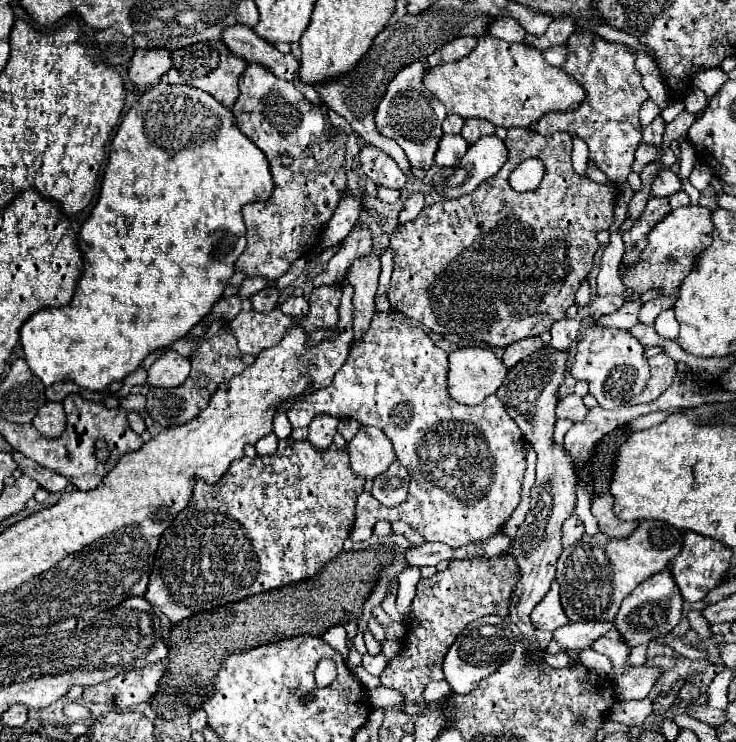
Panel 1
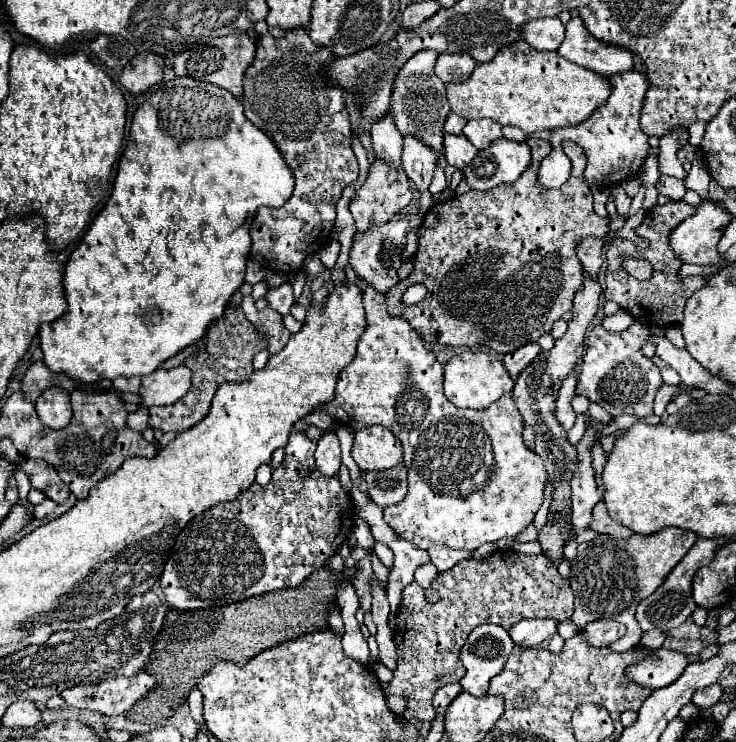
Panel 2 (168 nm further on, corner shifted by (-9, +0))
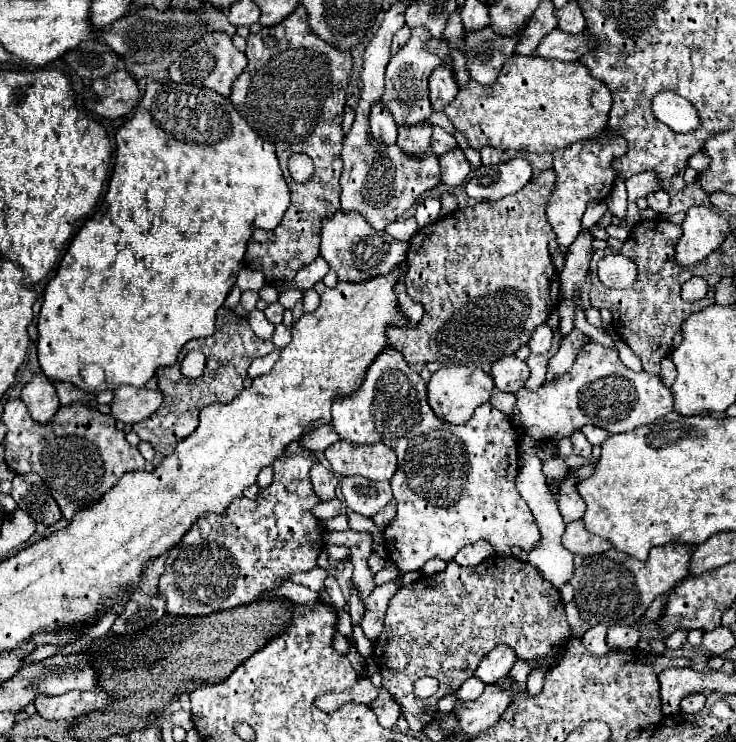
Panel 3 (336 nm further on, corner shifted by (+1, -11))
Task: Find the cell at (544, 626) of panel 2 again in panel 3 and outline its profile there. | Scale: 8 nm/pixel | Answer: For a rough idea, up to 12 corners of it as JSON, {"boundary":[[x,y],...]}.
{"boundary":[[512,647],[492,649],[476,677],[493,684],[516,663]]}

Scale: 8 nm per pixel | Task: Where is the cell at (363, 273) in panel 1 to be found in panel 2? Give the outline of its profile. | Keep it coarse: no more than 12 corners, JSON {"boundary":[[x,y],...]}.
{"boundary":[[418,214],[354,232],[350,264],[374,290],[398,284]]}

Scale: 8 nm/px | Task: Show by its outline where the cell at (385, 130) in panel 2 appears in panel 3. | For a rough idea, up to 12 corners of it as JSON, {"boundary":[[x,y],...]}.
{"boundary":[[376,103],[370,113],[370,135],[384,145],[396,143],[396,123]]}

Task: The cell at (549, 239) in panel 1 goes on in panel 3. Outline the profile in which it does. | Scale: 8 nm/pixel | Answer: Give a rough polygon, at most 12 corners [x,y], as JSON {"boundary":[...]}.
{"boundary":[[556,171],[418,229],[410,365],[490,365],[560,303]]}

